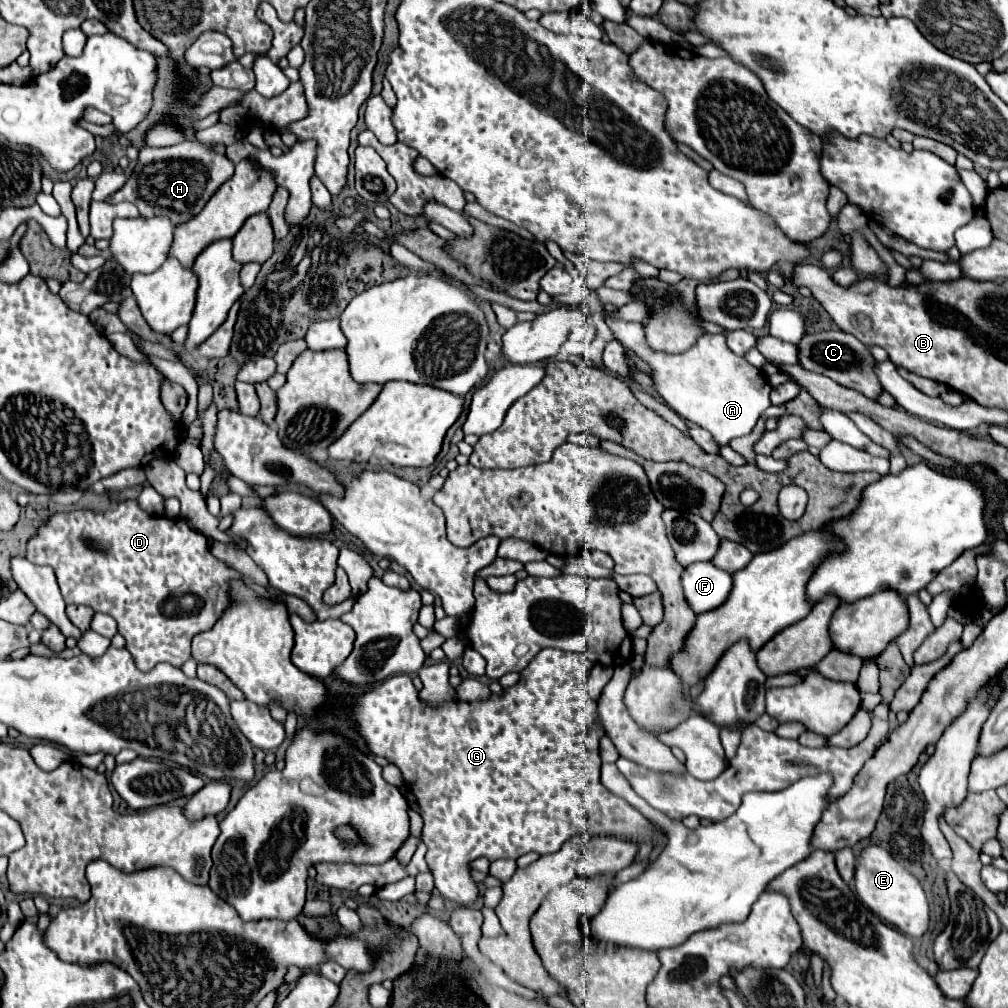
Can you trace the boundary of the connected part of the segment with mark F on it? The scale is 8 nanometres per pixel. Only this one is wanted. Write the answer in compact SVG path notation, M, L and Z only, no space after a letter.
M694 562L684 568L684 598L696 614L718 608L732 588L732 576L712 562Z

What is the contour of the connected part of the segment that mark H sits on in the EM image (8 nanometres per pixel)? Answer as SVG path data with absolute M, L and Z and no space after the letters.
M180 142L166 148L142 148L128 182L106 200L112 204L132 202L142 218L166 216L174 226L178 226L200 214L210 196L228 182L232 174L234 164L226 156L210 152L206 144Z

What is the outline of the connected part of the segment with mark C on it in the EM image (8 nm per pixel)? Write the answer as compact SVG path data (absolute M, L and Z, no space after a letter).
M822 330L822 332L808 332L802 340L800 340L800 364L804 364L804 368L812 370L812 372L820 372L832 380L836 380L838 384L858 390L864 396L876 400L884 388L874 372L876 366L876 358L872 356L870 348L864 346L858 338L854 338L852 334L844 332L844 330Z

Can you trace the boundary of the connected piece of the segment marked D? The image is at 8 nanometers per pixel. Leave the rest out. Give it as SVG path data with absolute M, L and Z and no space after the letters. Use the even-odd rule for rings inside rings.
M136 500L120 502L114 510L106 510L102 514L78 510L50 516L42 530L28 542L26 558L36 566L54 568L66 604L90 606L96 612L112 616L118 624L118 632L126 638L126 650L134 656L138 668L146 672L160 662L168 662L172 666L184 664L190 658L190 642L196 632L210 630L228 610L232 602L228 598L228 582L244 578L238 570L218 560L210 552L206 536L190 528L182 518L146 514L136 506ZM184 594L198 596L202 600L202 608L190 616L168 616L162 610L166 602Z

